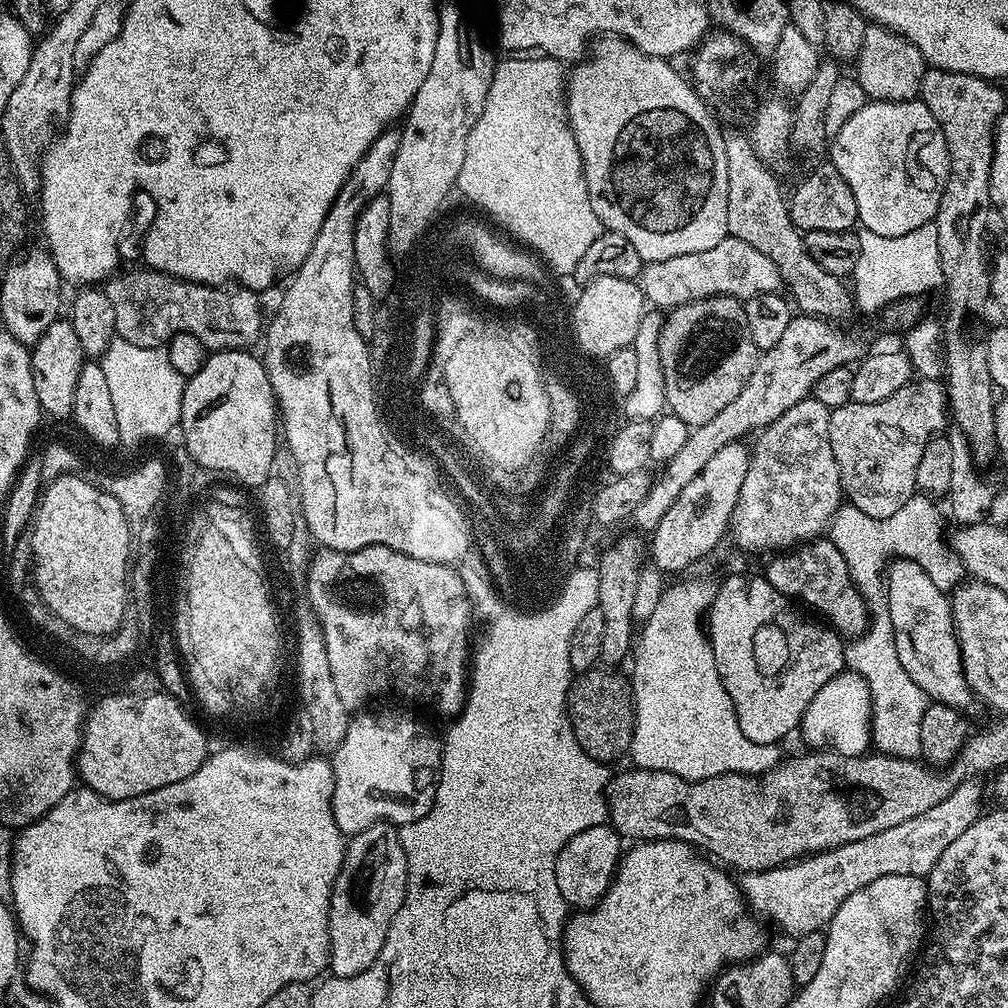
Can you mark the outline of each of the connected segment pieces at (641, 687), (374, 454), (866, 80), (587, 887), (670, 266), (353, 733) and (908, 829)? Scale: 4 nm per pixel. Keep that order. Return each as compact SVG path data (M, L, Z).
M684 580L673 588L671 585L662 594L654 614L643 621L641 628L644 629L641 632L639 629L634 644L634 659L631 661L632 672L630 671L632 702L636 709L630 760L635 767L662 770L680 776L683 780L705 780L731 772L763 774L781 763L781 749L777 745L750 742L750 738L742 734L734 702L730 702L730 694L726 694L726 686L720 681L712 646L702 627L706 611L712 604L709 593L713 588L714 584L708 580Z
M393 126L387 128L374 143L370 146L370 150L366 150L366 154L352 167L352 173L346 178L346 182L342 186L342 190L338 190L338 194L334 198L334 202L330 206L330 210L326 214L326 218L322 222L322 226L318 230L318 238L314 238L314 246L310 246L310 254L306 254L306 258L302 262L302 266L296 269L292 280L288 284L288 289L284 292L284 301L280 304L280 309L276 312L276 317L271 317L270 323L266 328L266 335L263 337L264 352L262 351L262 359L264 369L270 378L270 386L272 393L276 395L276 406L278 409L278 420L282 425L282 440L288 443L288 452L292 455L292 460L296 463L296 480L300 483L300 492L298 488L298 508L302 513L302 519L306 522L308 531L312 533L312 539L317 545L333 548L334 550L342 550L343 552L353 552L354 550L362 550L366 546L374 546L381 544L390 550L398 550L402 554L406 554L410 558L418 558L426 562L434 562L435 564L455 565L455 560L460 560L468 552L468 544L470 548L470 532L460 521L460 512L445 497L445 493L440 491L434 493L431 491L431 485L428 485L427 479L420 476L418 470L414 470L409 463L403 461L397 453L391 452L388 447L388 440L385 440L382 424L384 420L381 414L375 409L375 402L372 401L372 392L368 389L368 361L365 360L364 346L361 344L363 334L358 327L358 317L356 318L356 308L352 305L352 275L357 275L358 269L355 260L355 226L356 219L362 214L362 210L370 201L383 193L390 182L390 170L394 170L394 158L398 154L398 146L400 145L400 128Z
M869 23L866 36L862 38L862 50L855 58L854 67L854 78L868 95L869 101L882 102L906 102L917 99L926 71L918 46L914 46L905 36L873 23Z
M607 823L598 826L590 826L590 830L582 830L580 834L574 834L566 842L566 846L562 846L562 850L556 859L556 881L558 882L558 891L564 895L564 902L569 906L592 906L596 901L604 895L604 891L608 889L608 885L612 883L612 878L616 874L616 866L620 863L622 855L622 837L615 828Z
M730 235L725 236L724 240L718 242L718 246L714 246L711 250L702 250L698 254L678 254L678 258L645 263L641 267L638 283L645 301L656 310L671 310L686 302L694 302L711 296L733 296L735 300L743 302L759 292L780 292L782 288L780 271L774 266L774 262L770 262L766 254L754 250L750 242L742 242Z
M356 714L349 719L348 729L346 730L346 736L342 738L342 742L336 747L335 752L331 753L330 763L332 765L332 773L334 774L334 794L332 795L332 809L334 810L334 822L338 822L338 830L345 834L355 834L357 832L361 832L362 830L366 830L372 824L379 824L381 822L387 822L393 826L403 826L405 824L409 824L410 822L414 822L418 818L422 818L425 814L430 810L430 806L434 802L434 798L436 797L436 782L440 775L440 754L442 751L441 741L438 739L438 736L435 736L432 732L427 732L426 729L423 728L422 725L419 724L416 720L411 720L408 716L360 716L364 714Z
M969 778L958 785L948 798L938 802L926 814L918 814L918 818L910 818L910 822L902 822L898 826L890 826L890 830L882 830L870 838L862 838L858 842L843 844L837 848L829 848L827 852L818 852L809 855L807 858L797 859L795 862L789 862L779 868L771 868L768 872L746 872L739 877L738 884L742 889L742 896L752 903L751 911L753 913L761 912L764 916L769 916L778 927L784 932L789 932L792 938L805 936L811 932L818 932L827 929L828 923L834 918L838 906L854 890L862 890L874 878L882 878L890 874L906 874L907 876L927 877L928 871L942 858L942 850L966 830L982 814L980 803L986 796L986 788L979 784L980 780Z

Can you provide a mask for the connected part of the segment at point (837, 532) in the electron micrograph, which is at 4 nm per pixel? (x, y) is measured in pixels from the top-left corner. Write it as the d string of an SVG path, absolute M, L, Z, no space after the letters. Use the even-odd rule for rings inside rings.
M917 494L908 499L906 506L902 506L899 510L894 510L894 514L890 514L886 518L879 520L878 518L870 518L870 514L862 514L862 510L858 510L852 504L844 502L841 503L839 510L832 516L832 523L830 525L830 539L832 541L832 545L834 545L838 550L838 554L842 554L842 558L848 567L848 573L850 574L852 583L856 585L856 588L859 590L861 595L864 596L864 600L868 604L868 610L870 613L870 623L864 629L864 632L847 641L844 650L844 662L845 665L851 669L851 671L856 672L859 676L861 676L861 678L864 679L866 686L870 690L870 698L872 699L872 703L870 705L870 740L874 745L874 748L876 744L875 751L886 756L897 756L903 760L914 760L920 756L920 747L922 746L922 714L926 714L930 701L928 699L928 695L926 695L926 693L922 690L922 686L918 686L918 682L914 682L914 678L910 678L910 674L906 674L906 670L902 670L902 662L898 662L898 650L894 646L892 623L890 622L890 614L888 613L888 597L886 595L886 565L893 558L918 562L918 566L922 566L922 570L926 570L926 574L930 574L930 579L934 581L934 586L938 586L942 589L942 591L947 593L951 593L953 589L955 589L957 585L965 579L966 576L964 564L956 556L955 550L950 547L949 541L946 539L946 532L944 536L944 524L940 521L940 512L932 504L935 503L933 503L929 497L923 494Z

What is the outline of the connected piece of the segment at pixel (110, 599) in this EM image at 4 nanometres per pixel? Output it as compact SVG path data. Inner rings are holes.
M63 474L46 488L32 524L32 560L36 563L38 595L50 611L78 632L107 637L124 624L124 559L130 554L128 547L134 544L132 530L120 515L120 504L106 494L101 495L99 483L91 484L80 474Z

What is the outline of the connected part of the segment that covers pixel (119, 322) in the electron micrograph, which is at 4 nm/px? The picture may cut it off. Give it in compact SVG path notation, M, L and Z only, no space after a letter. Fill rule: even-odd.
M147 266L132 268L129 272L117 271L108 277L103 285L103 292L110 298L114 306L115 335L135 346L158 348L167 345L174 334L185 332L194 334L198 342L202 342L212 352L239 352L251 349L252 343L259 341L262 329L266 324L266 316L260 313L260 299L251 288L232 286L227 292L227 287L213 286L210 284L195 284L189 280L180 280L177 276L168 276L164 272L155 272Z

